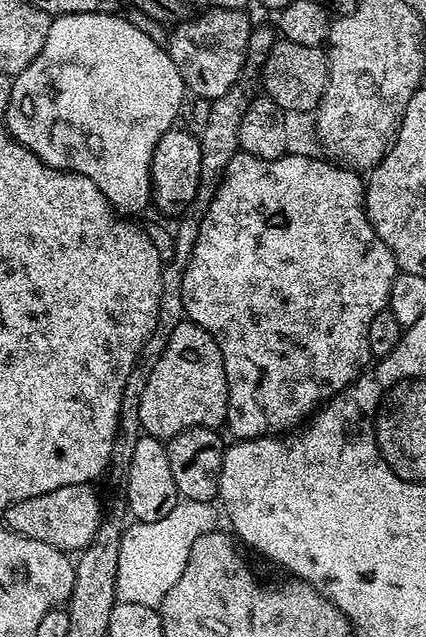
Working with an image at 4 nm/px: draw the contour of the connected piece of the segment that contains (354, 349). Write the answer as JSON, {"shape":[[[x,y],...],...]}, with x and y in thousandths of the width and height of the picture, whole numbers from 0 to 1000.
{"shape":[[[561,237],[535,256],[528,278],[474,344],[467,374],[460,375],[458,391],[430,429],[427,466],[434,496],[502,527],[516,545],[516,557],[526,564],[526,582],[535,601],[528,672],[540,673],[542,688],[549,689],[589,692],[596,686],[662,683],[674,677],[697,675],[749,637],[772,631],[777,623],[786,623],[791,617],[840,597],[845,590],[840,567],[871,565],[864,507],[873,507],[873,499],[894,485],[913,480],[920,438],[939,425],[920,394],[911,394],[906,383],[887,374],[859,336],[852,279],[840,279],[847,276],[819,262],[777,256],[765,250],[754,251],[674,243],[653,246],[646,253],[622,253],[601,243]]]}

